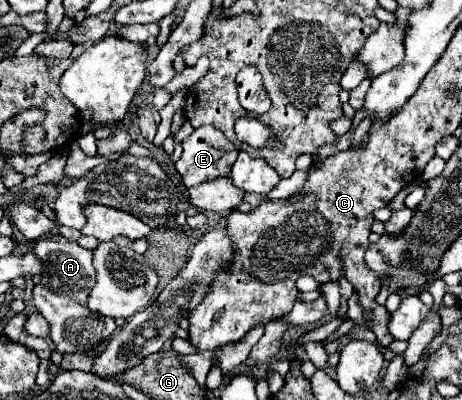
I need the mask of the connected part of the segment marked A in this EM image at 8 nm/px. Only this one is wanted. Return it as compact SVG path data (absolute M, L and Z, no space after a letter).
M51 233L49 237L41 237L39 241L33 243L31 251L39 257L43 263L47 275L43 275L43 283L55 291L55 293L65 293L67 297L79 301L81 305L87 301L87 293L95 285L95 269L91 265L91 251L79 247L77 243L67 241L63 235Z

